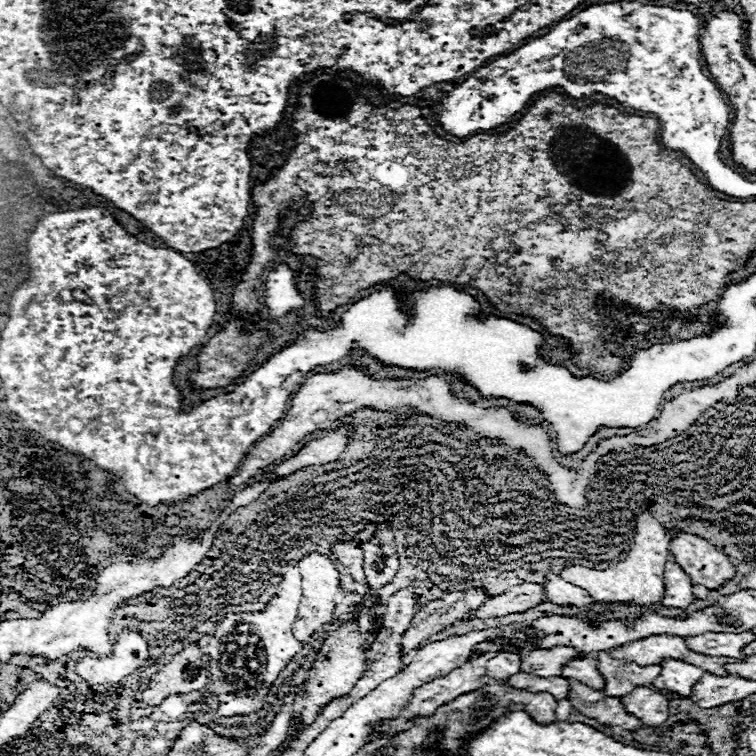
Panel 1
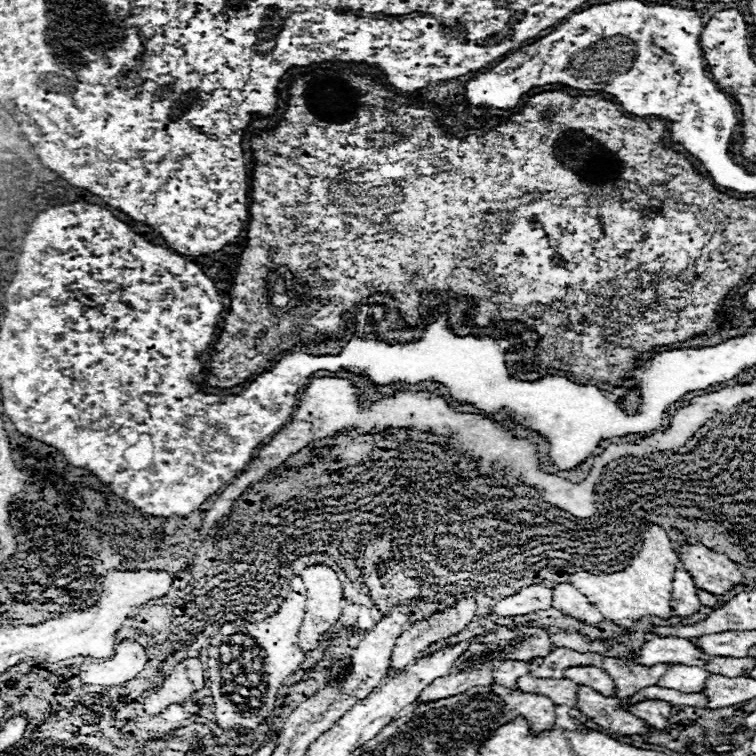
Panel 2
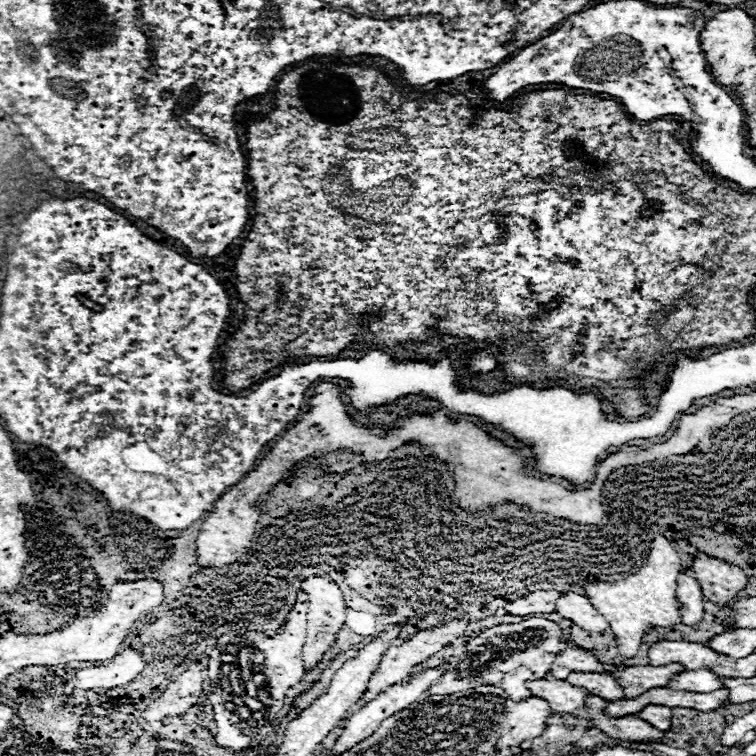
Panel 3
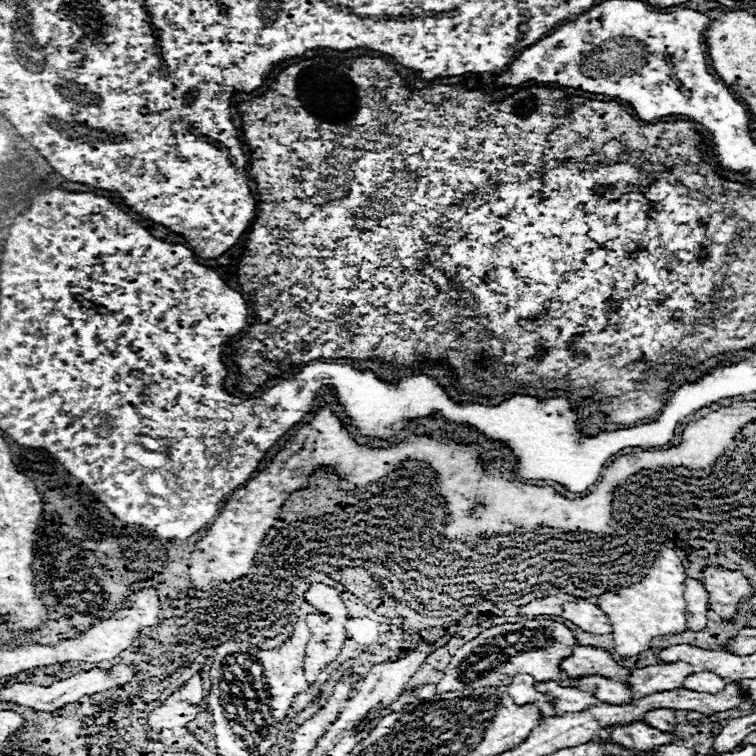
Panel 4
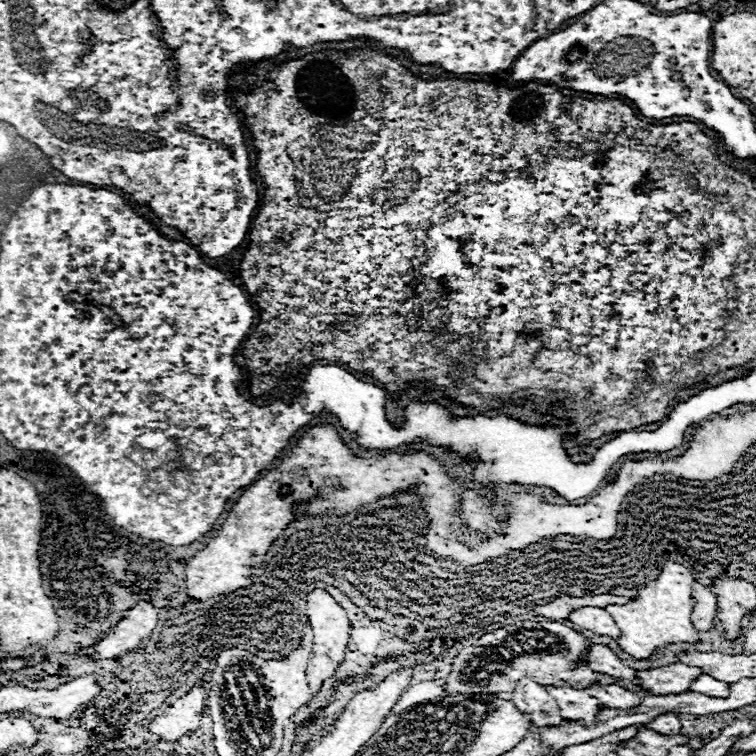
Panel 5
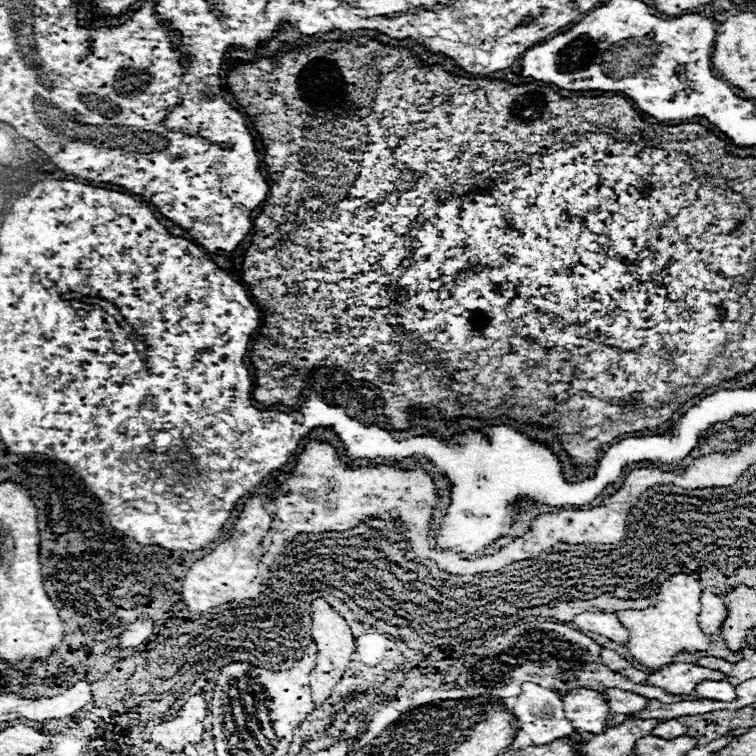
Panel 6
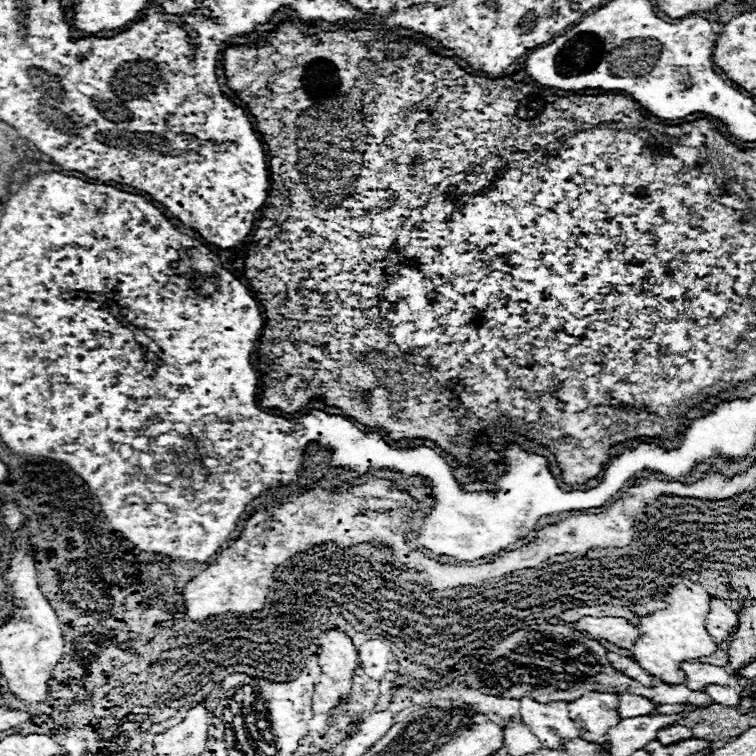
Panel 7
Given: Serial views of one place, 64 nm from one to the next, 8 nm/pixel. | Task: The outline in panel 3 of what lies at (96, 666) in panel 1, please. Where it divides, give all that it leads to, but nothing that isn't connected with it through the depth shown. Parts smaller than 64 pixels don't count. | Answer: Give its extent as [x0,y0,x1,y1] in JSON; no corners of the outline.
[64,650,144,696]

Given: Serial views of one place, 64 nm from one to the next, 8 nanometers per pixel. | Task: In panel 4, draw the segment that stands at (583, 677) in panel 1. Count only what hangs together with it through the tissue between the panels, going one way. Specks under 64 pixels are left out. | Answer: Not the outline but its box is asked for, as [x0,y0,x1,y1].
[578,676,632,704]

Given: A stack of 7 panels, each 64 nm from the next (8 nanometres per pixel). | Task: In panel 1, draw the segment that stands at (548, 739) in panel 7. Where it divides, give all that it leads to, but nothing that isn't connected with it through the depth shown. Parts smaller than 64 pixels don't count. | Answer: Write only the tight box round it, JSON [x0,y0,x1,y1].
[486,652,520,684]

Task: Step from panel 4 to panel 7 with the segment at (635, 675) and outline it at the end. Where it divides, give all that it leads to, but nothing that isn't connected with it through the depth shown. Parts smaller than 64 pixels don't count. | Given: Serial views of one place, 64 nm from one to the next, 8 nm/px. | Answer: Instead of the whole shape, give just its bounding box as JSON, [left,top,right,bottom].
[682,662,730,690]

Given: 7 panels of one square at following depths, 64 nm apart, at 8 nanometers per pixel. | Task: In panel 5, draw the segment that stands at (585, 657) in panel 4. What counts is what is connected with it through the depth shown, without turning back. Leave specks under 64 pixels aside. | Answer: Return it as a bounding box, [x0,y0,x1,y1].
[588,644,636,682]

